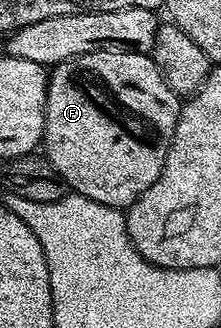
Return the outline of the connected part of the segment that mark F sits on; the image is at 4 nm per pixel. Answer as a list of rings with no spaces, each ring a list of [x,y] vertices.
[[[85,53],[78,55],[75,59],[66,59],[64,63],[56,63],[50,68],[47,77],[47,100],[45,101],[45,129],[43,130],[42,150],[45,158],[51,162],[51,168],[56,171],[59,178],[74,194],[84,195],[93,201],[101,201],[101,205],[126,209],[161,177],[161,169],[165,165],[165,157],[169,153],[169,145],[173,141],[173,133],[177,129],[179,120],[179,109],[181,106],[180,96],[175,94],[173,89],[163,80],[163,74],[157,69],[154,59],[150,54],[141,53]]]

